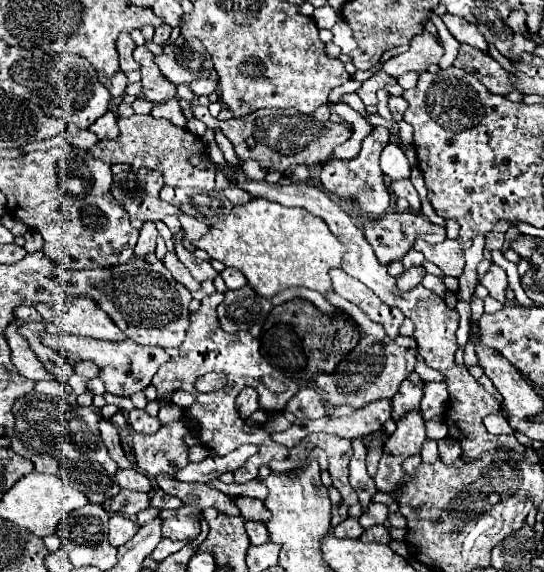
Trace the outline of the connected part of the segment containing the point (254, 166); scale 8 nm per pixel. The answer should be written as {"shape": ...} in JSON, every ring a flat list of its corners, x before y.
{"shape":[[246,160,246,162,242,164,242,172,244,172,246,178,250,178,250,180,264,180,264,176,266,176,266,170,262,170,260,164,254,162,254,160]]}

